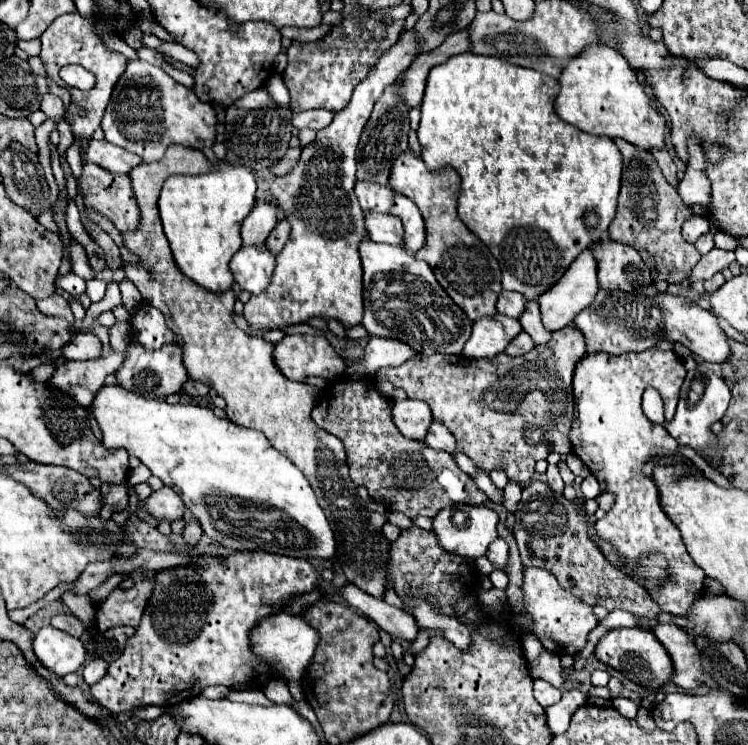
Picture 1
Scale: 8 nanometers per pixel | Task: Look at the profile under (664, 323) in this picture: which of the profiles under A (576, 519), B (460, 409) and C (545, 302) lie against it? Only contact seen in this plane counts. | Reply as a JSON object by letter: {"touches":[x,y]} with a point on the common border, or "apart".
{"A":"apart","B":{"touches":[583,337]},"C":{"touches":[585,307]}}

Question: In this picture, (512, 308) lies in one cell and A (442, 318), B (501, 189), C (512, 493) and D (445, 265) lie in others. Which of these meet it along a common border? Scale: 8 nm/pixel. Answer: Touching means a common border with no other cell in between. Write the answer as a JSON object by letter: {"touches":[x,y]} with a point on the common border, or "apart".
{"A":"apart","B":{"touches":[517,291]},"C":"apart","D":{"touches":[496,301]}}

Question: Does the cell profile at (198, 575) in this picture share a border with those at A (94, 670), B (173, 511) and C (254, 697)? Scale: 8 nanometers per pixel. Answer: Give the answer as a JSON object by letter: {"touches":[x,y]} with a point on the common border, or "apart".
{"A":{"touches":[102,676]},"B":"apart","C":{"touches":[245,689]}}

